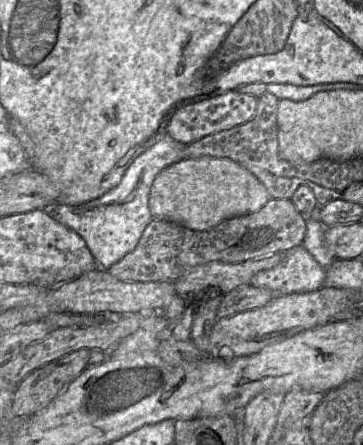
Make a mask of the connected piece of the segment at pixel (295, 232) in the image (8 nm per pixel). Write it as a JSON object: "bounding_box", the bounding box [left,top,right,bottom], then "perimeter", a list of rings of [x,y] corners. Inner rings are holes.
{"bounding_box":[107,199,305,282],"perimeter":[[[271,199],[254,213],[224,220],[206,231],[194,231],[170,221],[152,220],[136,248],[107,271],[126,282],[174,282],[194,267],[208,262],[241,263],[284,253],[303,245],[305,235],[305,216],[291,200],[283,199]]]}

